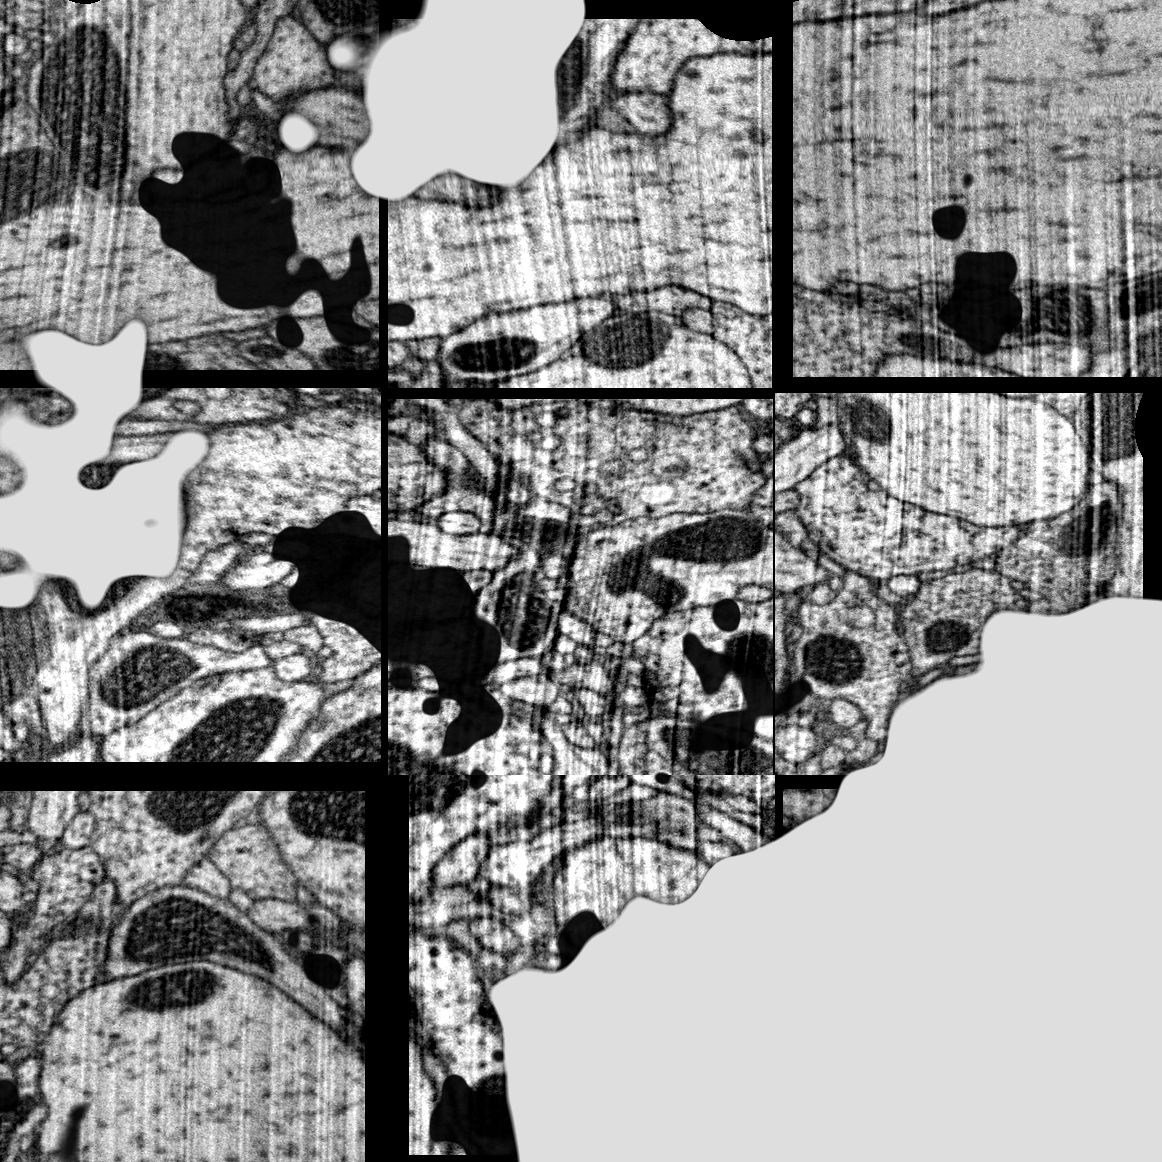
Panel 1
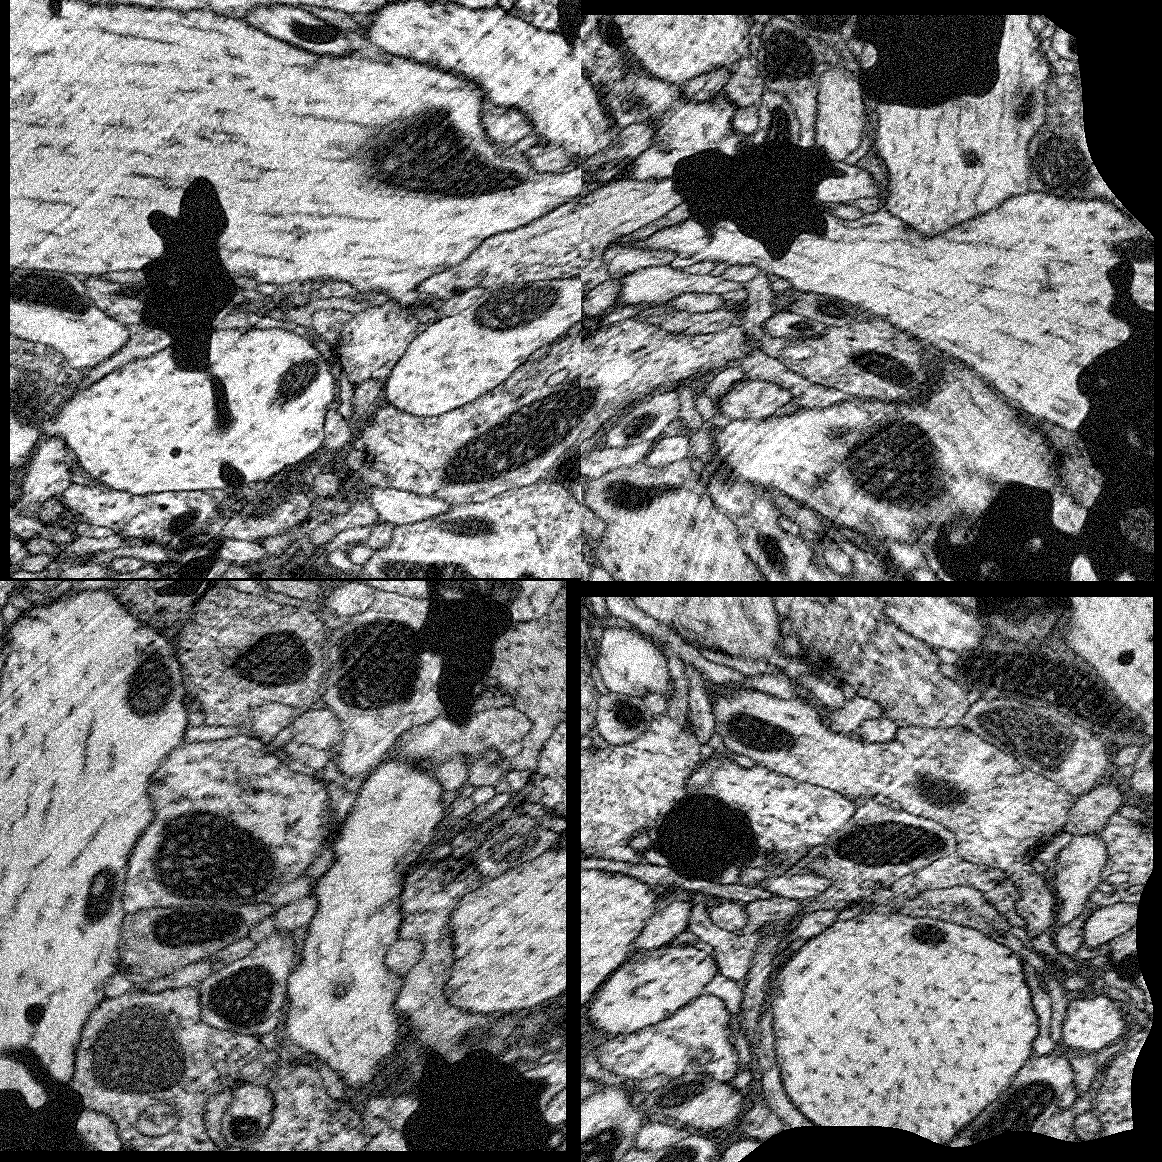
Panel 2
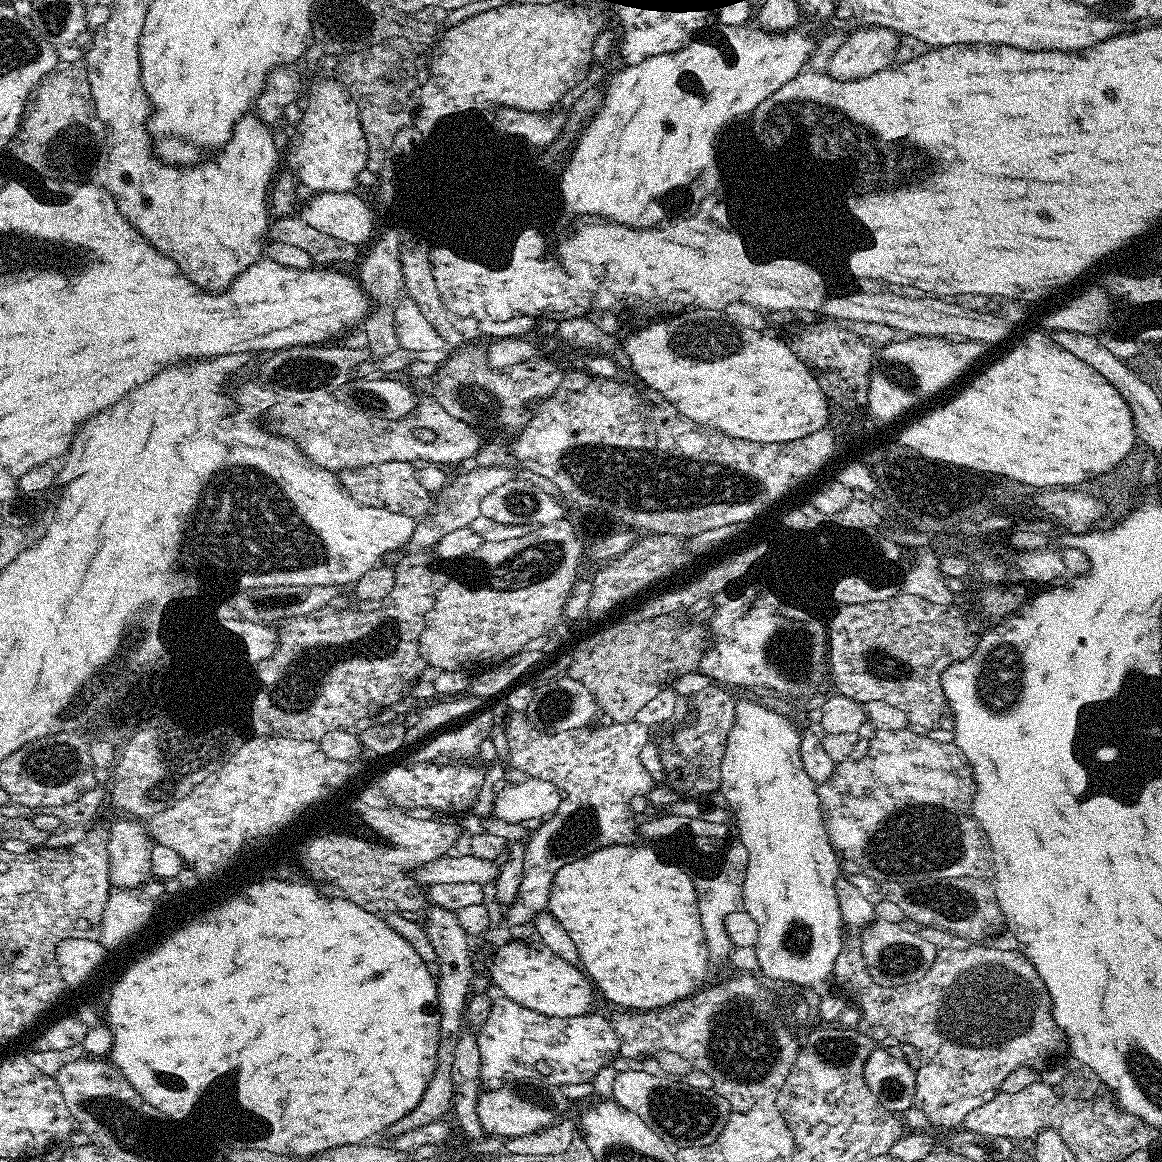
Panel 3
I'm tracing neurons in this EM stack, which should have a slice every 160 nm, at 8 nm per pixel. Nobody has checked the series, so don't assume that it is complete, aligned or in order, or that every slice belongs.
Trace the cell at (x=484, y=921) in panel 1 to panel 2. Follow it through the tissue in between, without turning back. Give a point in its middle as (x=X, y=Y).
(x=729, y=916)

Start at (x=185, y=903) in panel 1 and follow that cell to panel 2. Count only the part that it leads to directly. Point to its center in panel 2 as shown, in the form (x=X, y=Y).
(x=960, y=905)

